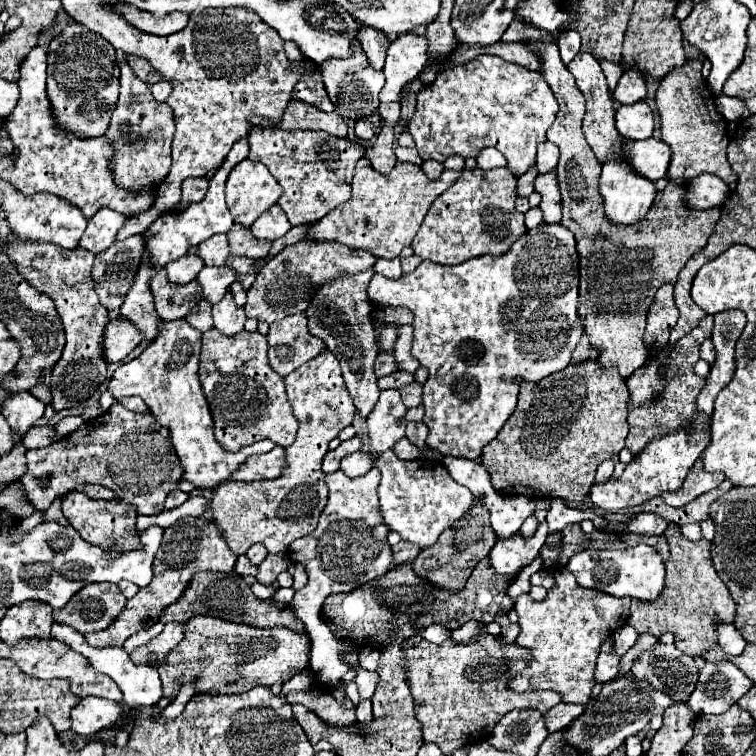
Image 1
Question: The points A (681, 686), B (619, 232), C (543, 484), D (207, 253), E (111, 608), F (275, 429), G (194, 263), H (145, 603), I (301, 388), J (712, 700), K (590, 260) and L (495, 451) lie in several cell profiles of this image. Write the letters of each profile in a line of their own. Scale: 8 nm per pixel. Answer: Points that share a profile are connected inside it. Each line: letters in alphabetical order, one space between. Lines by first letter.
A
B K
C L
D
E
F
G
H
I
J

